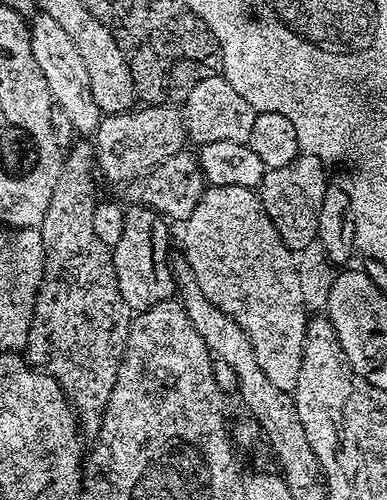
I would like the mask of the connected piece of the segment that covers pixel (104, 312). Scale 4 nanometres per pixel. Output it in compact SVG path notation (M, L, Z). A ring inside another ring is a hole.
M78 139L62 159L57 189L55 194L51 194L47 214L43 214L40 229L45 251L45 269L35 298L29 337L23 349L34 368L48 372L60 382L61 388L65 390L65 397L73 406L80 431L89 438L96 437L101 428L101 419L107 410L107 398L111 398L111 390L115 390L115 378L119 374L131 323L131 310L127 302L123 302L123 294L119 294L113 253L95 235L93 217L99 195L97 196L97 184L93 181L93 176L95 177L95 149L88 139Z

